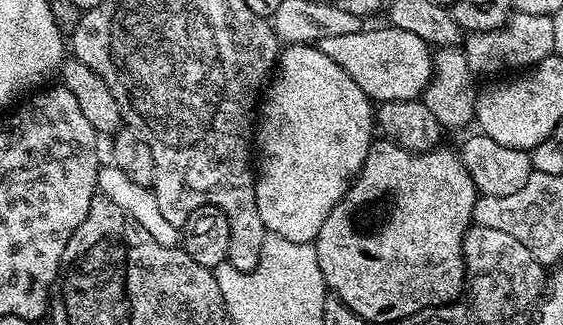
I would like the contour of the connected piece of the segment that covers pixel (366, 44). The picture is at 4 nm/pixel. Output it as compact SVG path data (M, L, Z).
M364 27L353 35L333 35L333 39L321 39L318 49L325 51L333 63L337 63L365 91L372 102L414 101L422 98L431 82L433 49L410 31L394 27L371 29Z

